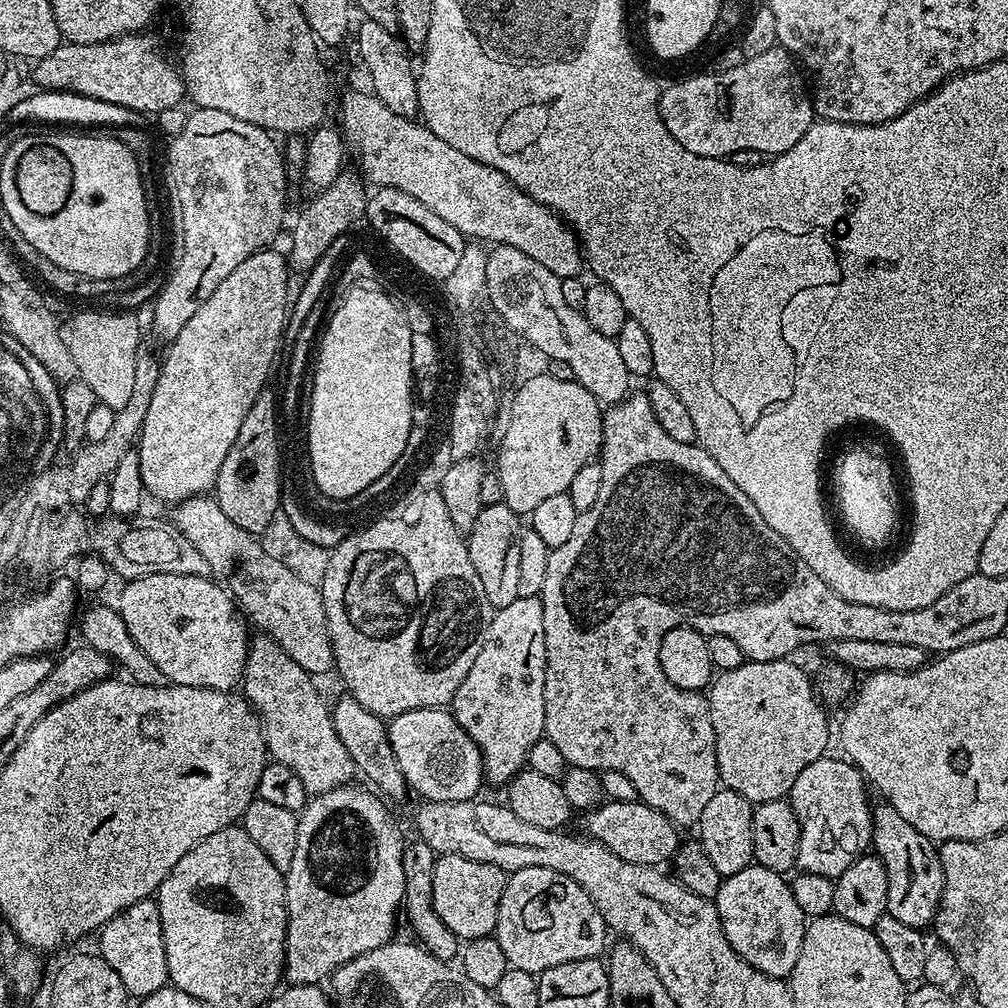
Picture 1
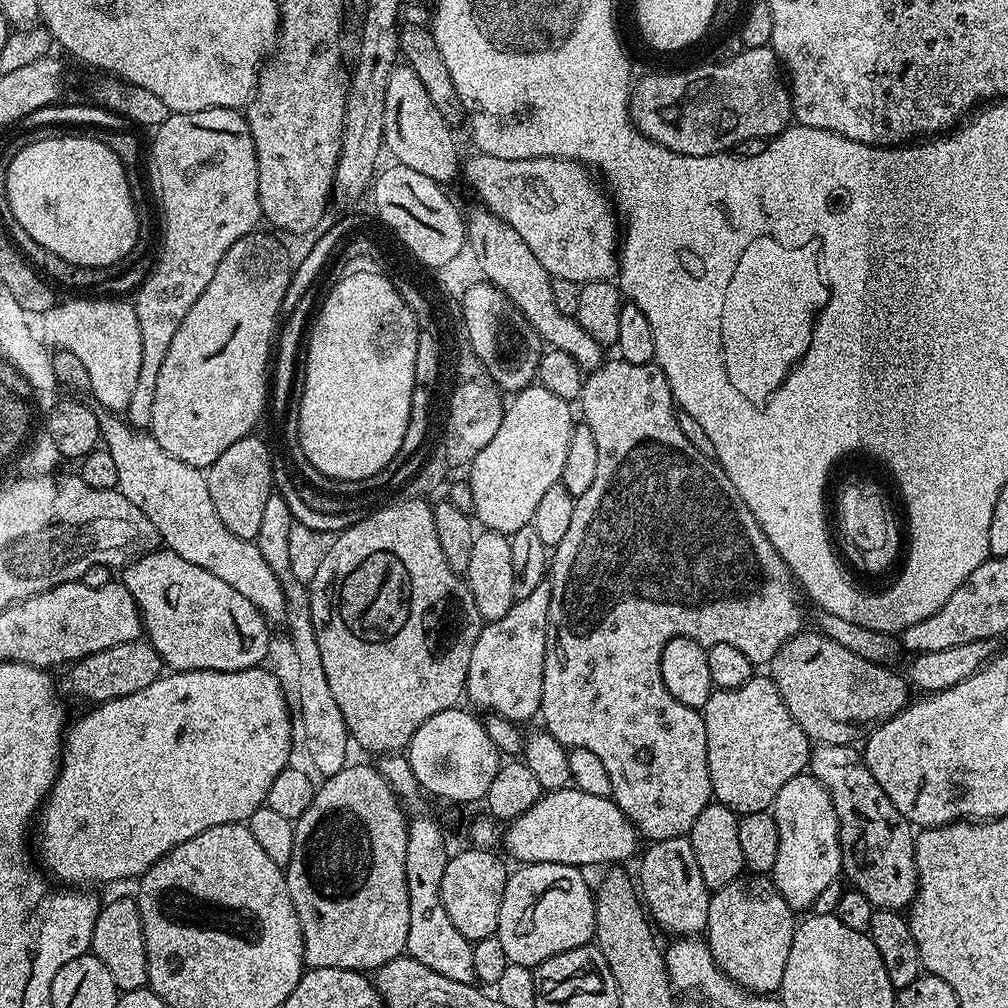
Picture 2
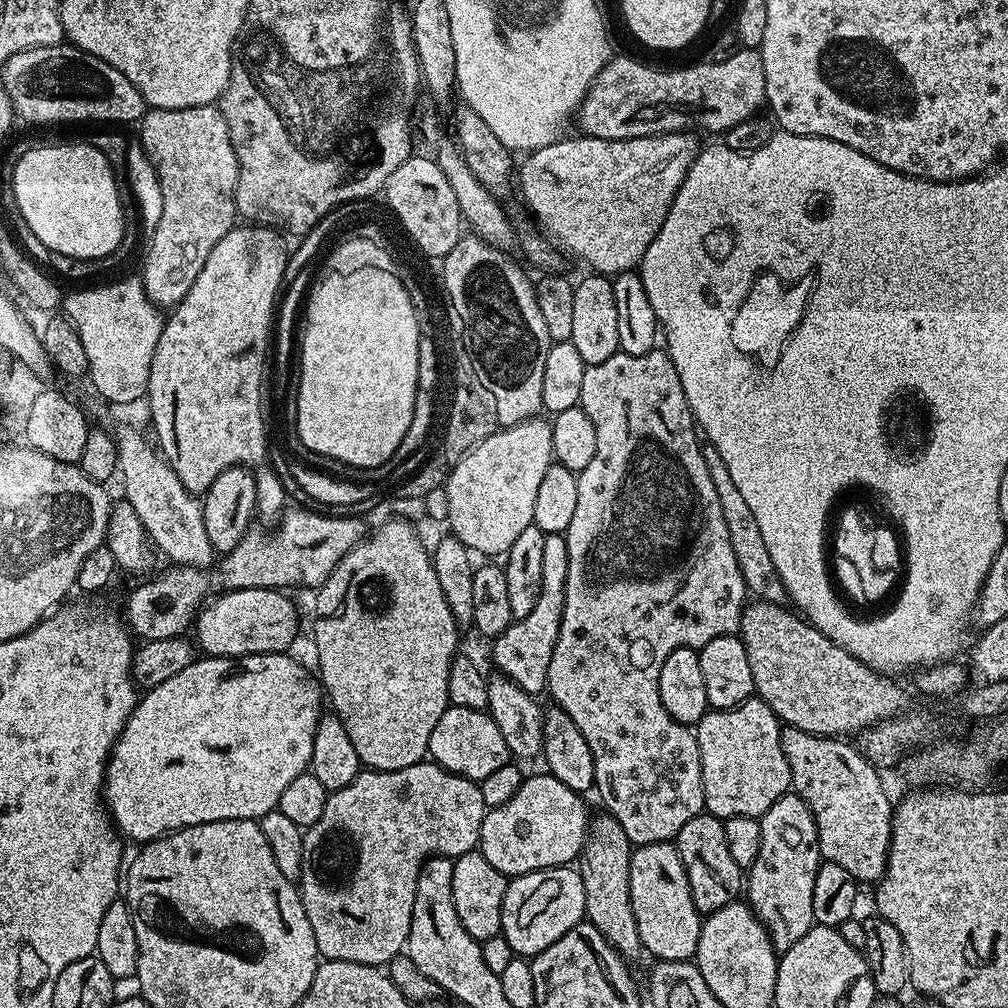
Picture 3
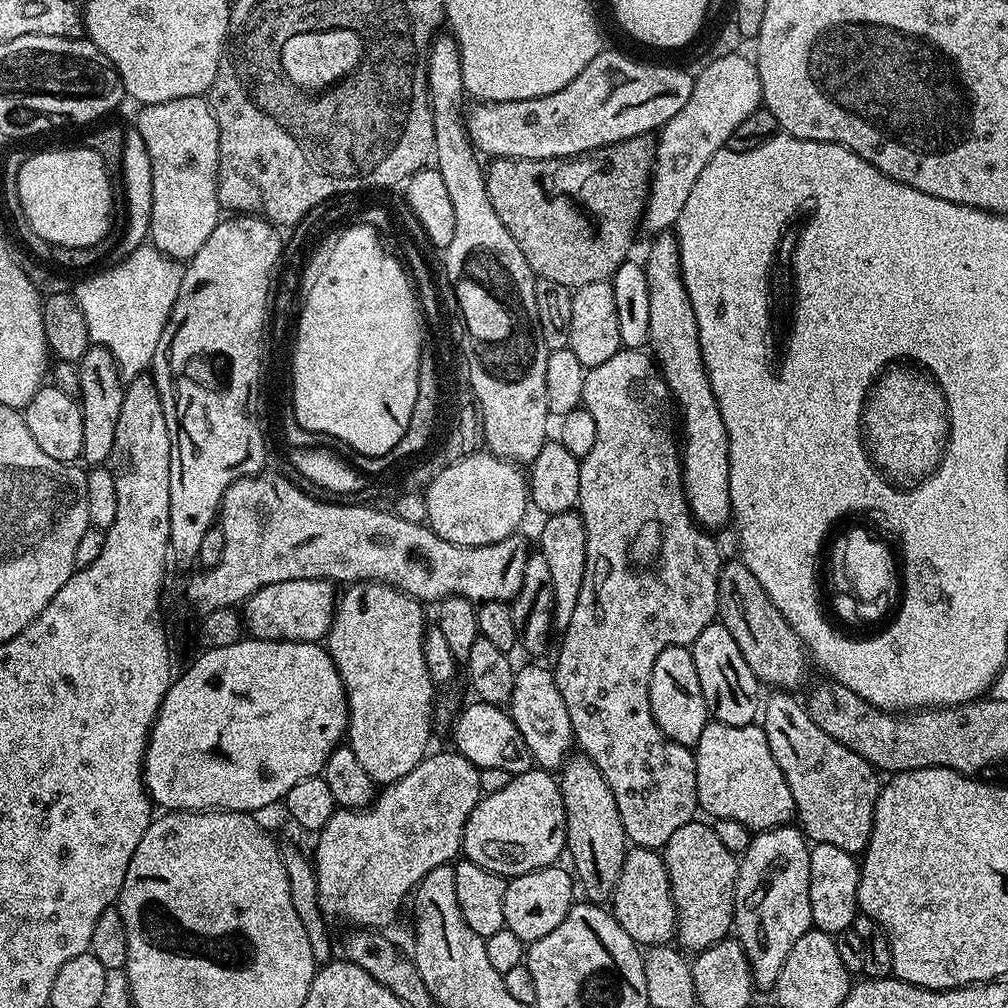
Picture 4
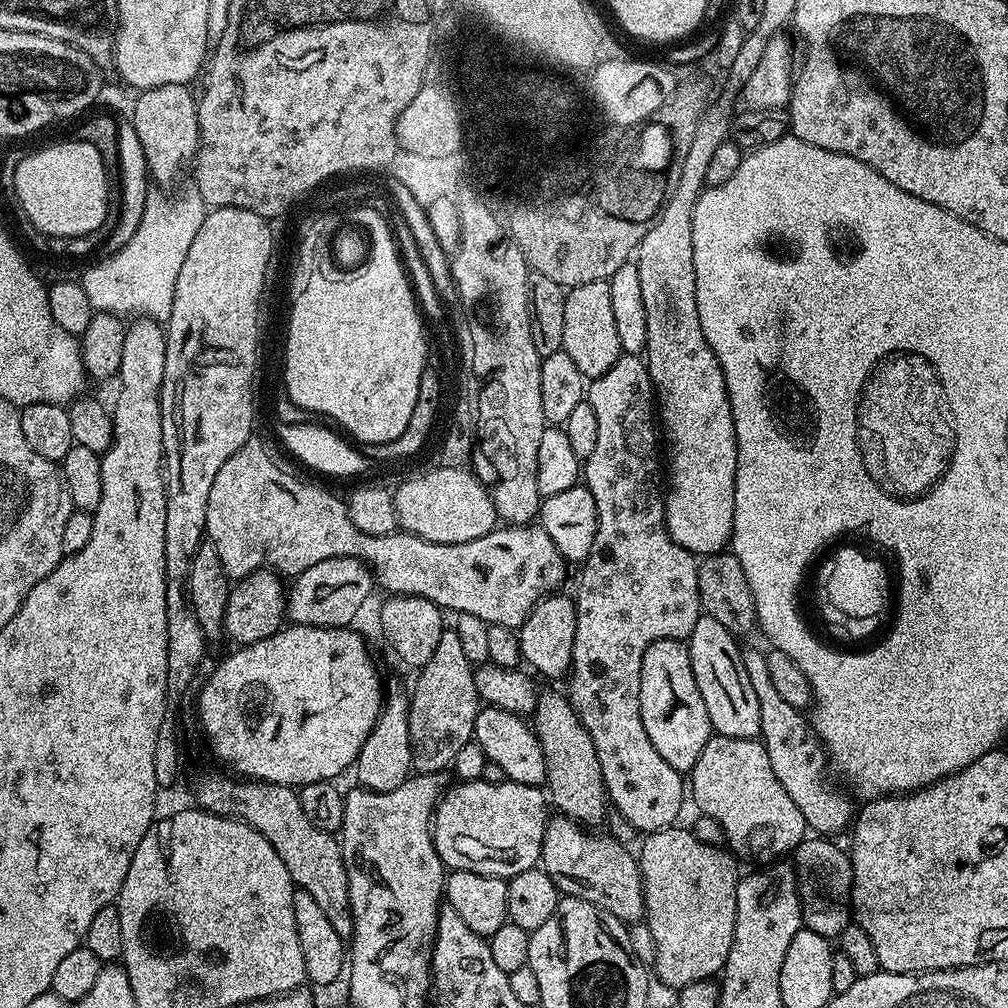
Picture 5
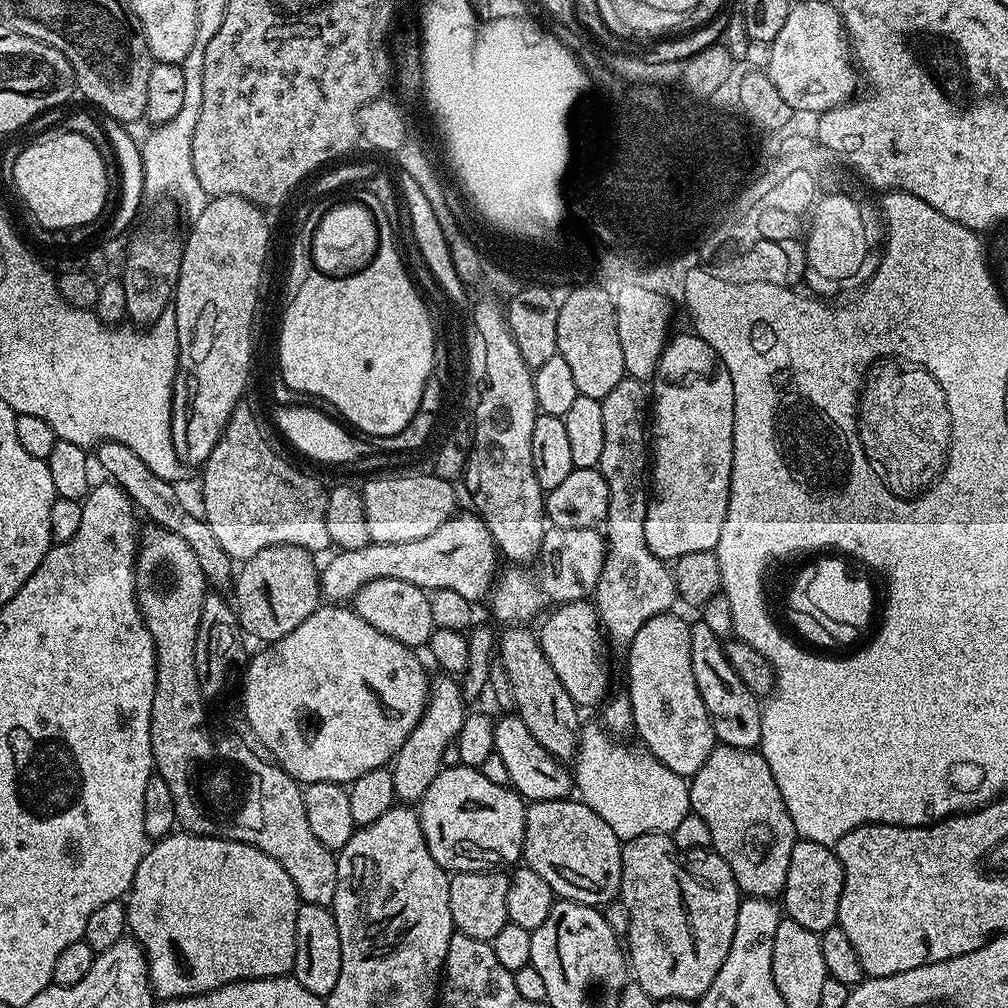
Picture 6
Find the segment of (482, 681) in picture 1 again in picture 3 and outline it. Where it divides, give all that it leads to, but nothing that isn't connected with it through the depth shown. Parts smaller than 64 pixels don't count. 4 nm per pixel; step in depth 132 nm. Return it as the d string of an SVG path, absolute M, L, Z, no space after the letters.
M545 535L542 586L538 602L534 602L534 610L530 610L526 618L513 620L512 625L502 635L491 641L495 671L522 686L522 690L533 694L543 693L548 682L550 658L554 658L554 646L558 642L558 630L562 626L562 606L566 606L566 569L569 560L570 554L563 535Z

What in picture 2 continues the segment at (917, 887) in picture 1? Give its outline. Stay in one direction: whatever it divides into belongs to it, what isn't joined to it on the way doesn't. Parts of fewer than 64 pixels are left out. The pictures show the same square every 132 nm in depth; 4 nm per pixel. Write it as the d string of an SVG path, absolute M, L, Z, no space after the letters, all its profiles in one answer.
M816 744L810 752L810 772L830 794L834 802L834 814L838 814L842 872L855 891L866 894L873 909L891 908L904 910L916 897L916 838L913 825L886 798L886 790L874 782L874 774L864 765L863 755L855 747L846 744Z

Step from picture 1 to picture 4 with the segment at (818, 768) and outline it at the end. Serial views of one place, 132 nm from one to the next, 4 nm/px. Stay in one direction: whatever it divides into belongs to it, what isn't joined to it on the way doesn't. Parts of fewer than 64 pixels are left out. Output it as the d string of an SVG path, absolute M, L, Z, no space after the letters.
M796 826L757 832L738 860L734 939L740 943L757 989L775 989L786 954L813 927L810 910L810 844Z

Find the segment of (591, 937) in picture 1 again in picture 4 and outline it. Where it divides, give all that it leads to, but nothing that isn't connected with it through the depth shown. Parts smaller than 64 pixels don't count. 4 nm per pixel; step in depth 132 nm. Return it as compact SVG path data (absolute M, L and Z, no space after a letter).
M560 867L540 868L536 872L514 876L507 881L506 894L504 895L504 923L511 932L518 934L520 940L531 942L542 938L546 934L550 934L550 930L554 930L554 926L558 926L558 922L562 922L562 918L568 916L568 912L574 903L574 897L572 897L574 876L567 867L564 867L565 869Z

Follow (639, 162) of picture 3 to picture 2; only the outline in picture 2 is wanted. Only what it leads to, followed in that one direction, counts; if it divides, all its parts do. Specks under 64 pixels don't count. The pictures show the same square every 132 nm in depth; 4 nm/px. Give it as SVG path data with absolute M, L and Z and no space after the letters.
M475 154L463 161L464 180L472 187L483 207L502 218L530 246L534 258L546 266L553 280L570 278L575 284L589 284L599 280L612 280L618 272L618 245L622 232L609 193L592 181L593 173L577 160L561 160L554 156L531 156L528 160L511 160Z

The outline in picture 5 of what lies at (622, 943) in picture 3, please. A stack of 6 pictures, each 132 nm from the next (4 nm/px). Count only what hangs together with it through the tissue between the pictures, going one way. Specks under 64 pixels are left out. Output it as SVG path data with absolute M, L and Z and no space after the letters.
M541 691L536 698L536 709L530 717L530 727L546 758L546 795L551 807L559 815L569 816L581 826L603 825L608 791L602 778L602 766L598 762L598 750L594 750L594 742L586 726L582 726L567 695L563 691Z

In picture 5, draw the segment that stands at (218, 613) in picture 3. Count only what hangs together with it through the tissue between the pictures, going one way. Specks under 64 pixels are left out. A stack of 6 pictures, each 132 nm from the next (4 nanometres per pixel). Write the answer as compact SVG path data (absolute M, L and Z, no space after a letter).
M353 556L342 558L326 558L326 562L318 562L310 566L310 570L300 572L291 581L286 592L286 616L292 624L302 626L318 626L319 628L346 628L360 612L360 607L368 600L374 589L372 569L363 560L355 560Z

